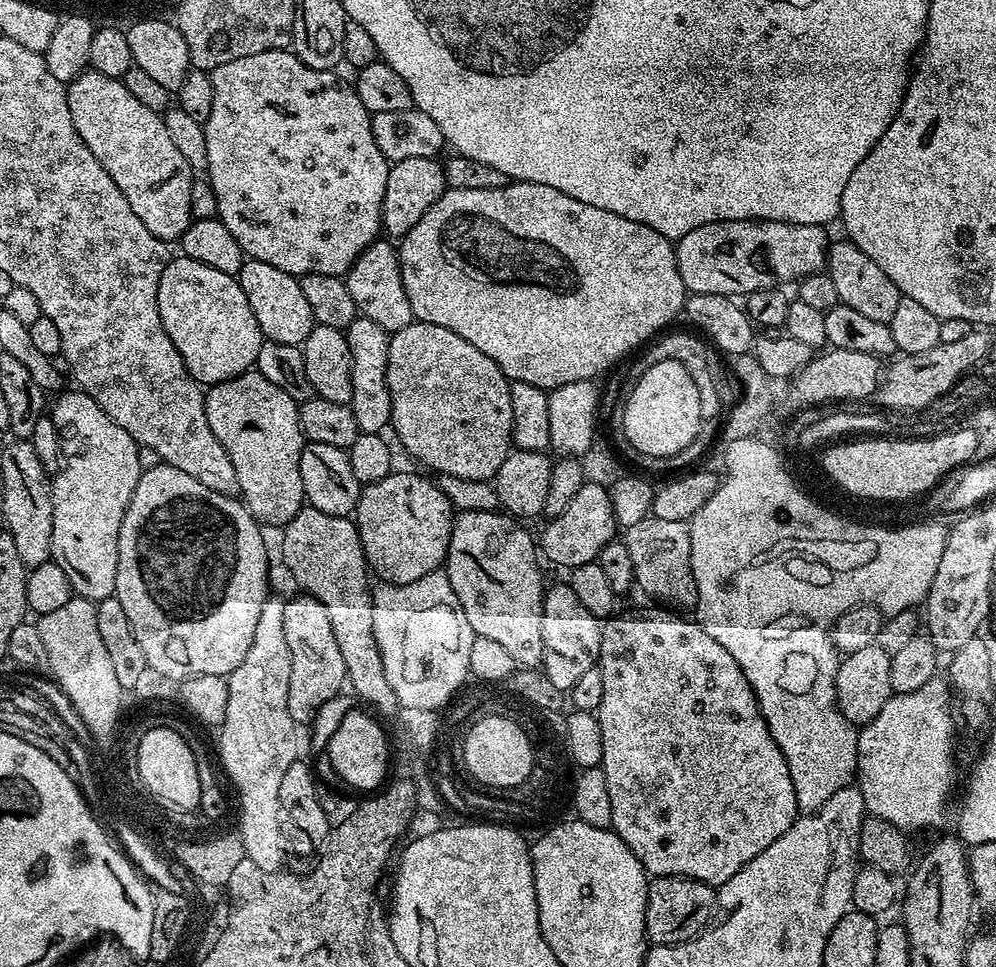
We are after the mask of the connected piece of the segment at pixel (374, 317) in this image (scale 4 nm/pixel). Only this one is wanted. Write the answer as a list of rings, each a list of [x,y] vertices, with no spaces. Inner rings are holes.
[[[377,238],[370,246],[366,246],[343,279],[350,290],[350,298],[354,298],[357,313],[370,318],[370,322],[378,322],[382,330],[391,334],[414,322],[410,298],[406,298],[406,286],[402,286],[400,253],[391,239]]]

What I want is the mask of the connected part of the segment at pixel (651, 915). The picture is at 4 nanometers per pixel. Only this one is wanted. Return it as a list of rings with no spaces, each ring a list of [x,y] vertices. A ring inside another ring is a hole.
[[[658,876],[649,879],[644,897],[644,931],[653,945],[684,944],[708,927],[716,907],[717,889],[685,876]]]

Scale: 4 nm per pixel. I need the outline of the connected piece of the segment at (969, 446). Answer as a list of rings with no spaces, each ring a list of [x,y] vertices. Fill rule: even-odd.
[[[964,426],[957,432],[944,432],[941,436],[932,436],[929,440],[900,440],[902,438],[856,438],[852,441],[853,444],[842,444],[846,442],[836,442],[832,444],[831,456],[828,456],[827,465],[832,471],[832,476],[836,476],[837,480],[843,481],[844,485],[848,485],[848,488],[855,489],[855,492],[865,494],[865,498],[868,502],[874,502],[874,500],[904,500],[907,496],[916,496],[919,492],[927,493],[929,490],[936,487],[949,472],[956,471],[957,468],[963,468],[965,464],[969,463],[975,457],[976,447],[978,446],[978,438],[974,434],[974,430],[970,426]]]

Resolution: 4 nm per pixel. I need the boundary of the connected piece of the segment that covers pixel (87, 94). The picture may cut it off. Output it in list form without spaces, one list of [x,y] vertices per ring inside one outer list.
[[[85,70],[81,76],[77,76],[71,84],[67,85],[68,105],[70,106],[70,118],[74,118],[74,130],[90,146],[90,154],[102,162],[106,174],[114,178],[118,190],[126,194],[126,202],[142,218],[146,230],[154,234],[159,240],[165,242],[179,241],[181,234],[192,223],[192,211],[190,210],[190,186],[194,179],[192,167],[182,158],[182,150],[174,146],[170,138],[170,130],[166,130],[164,118],[161,113],[150,110],[150,106],[142,106],[130,90],[126,90],[123,79],[115,80],[101,72]]]

